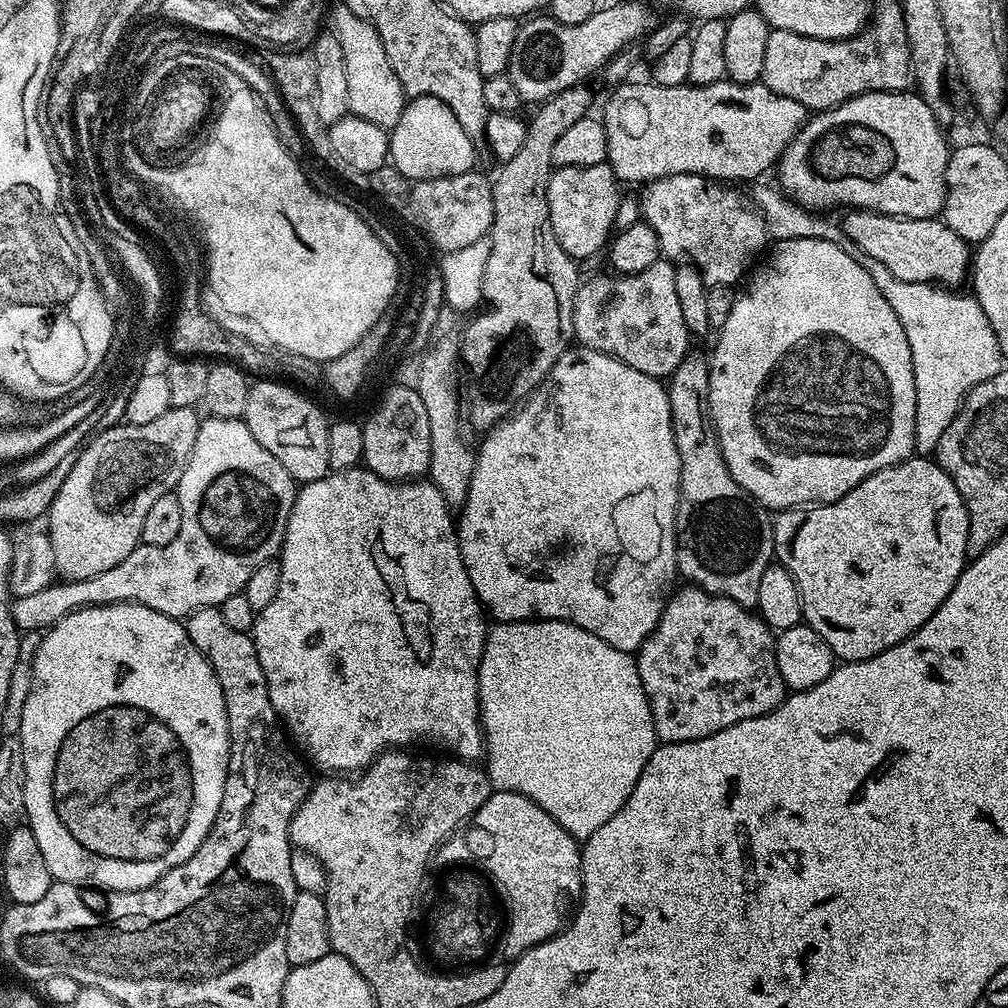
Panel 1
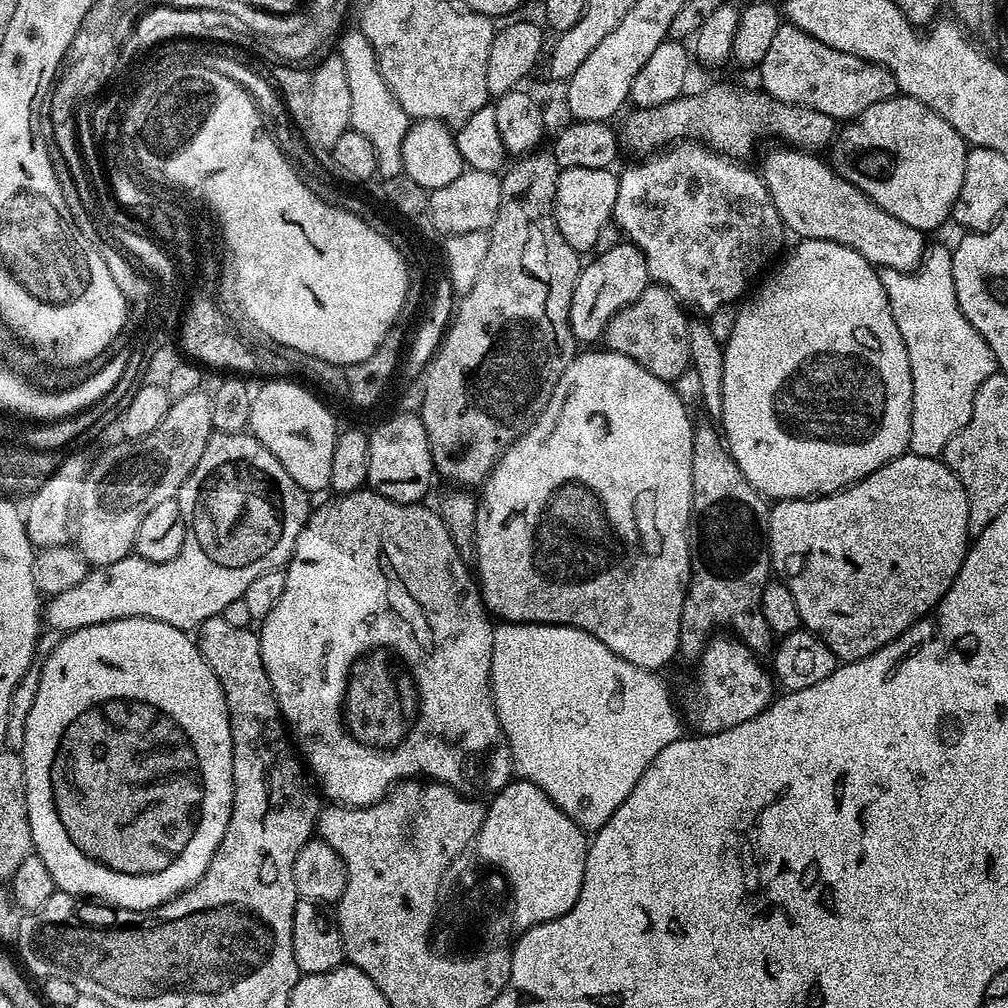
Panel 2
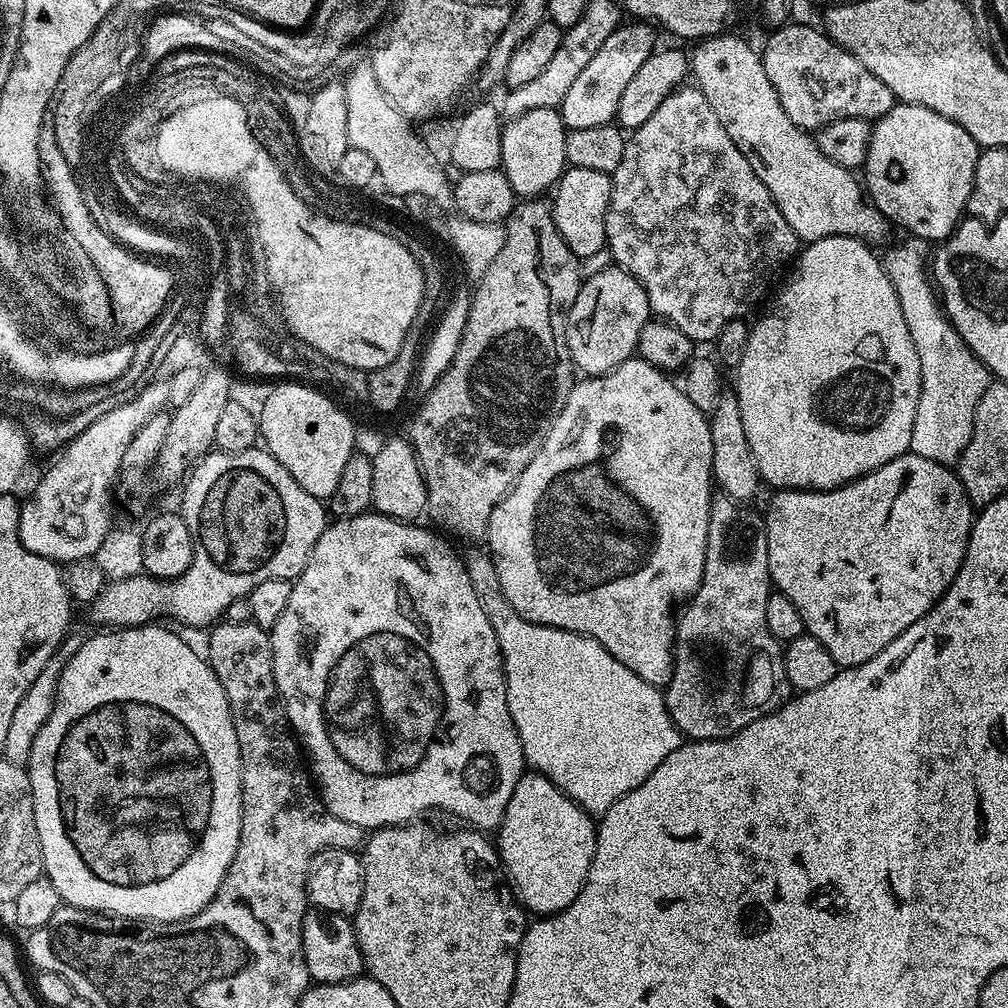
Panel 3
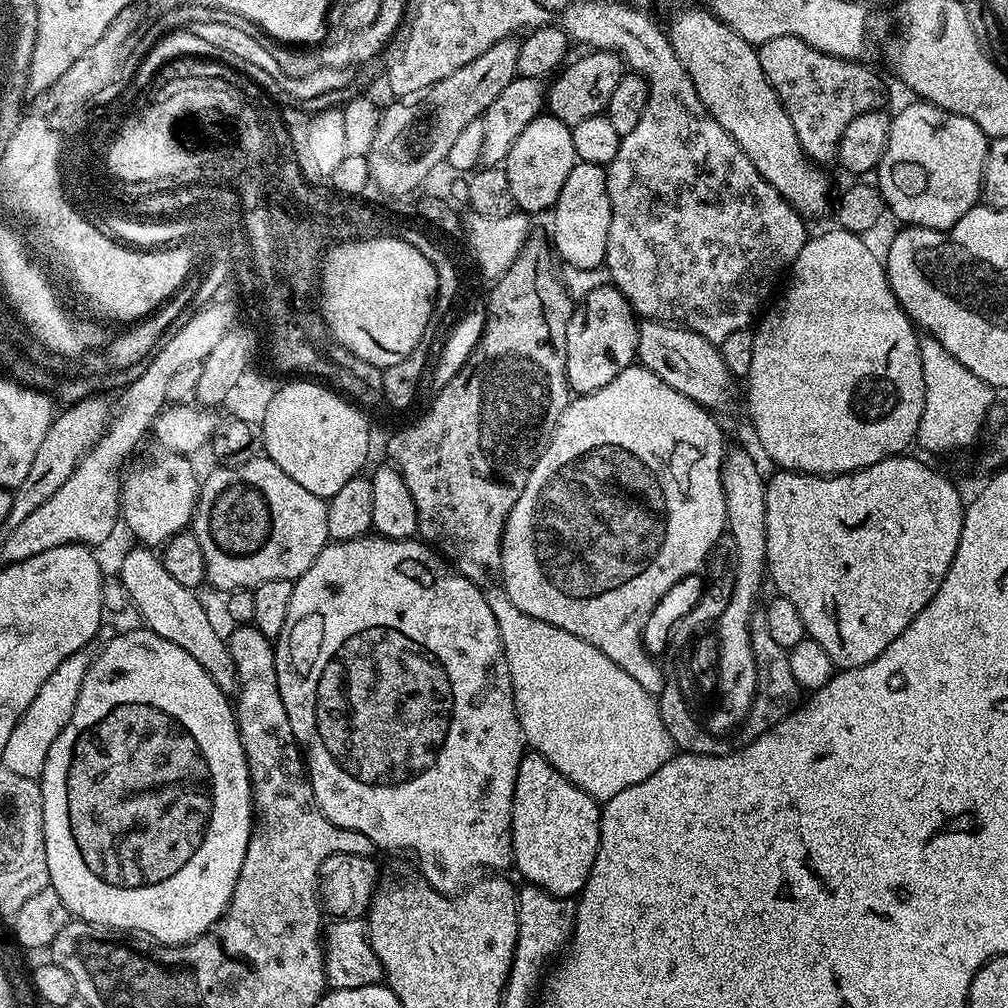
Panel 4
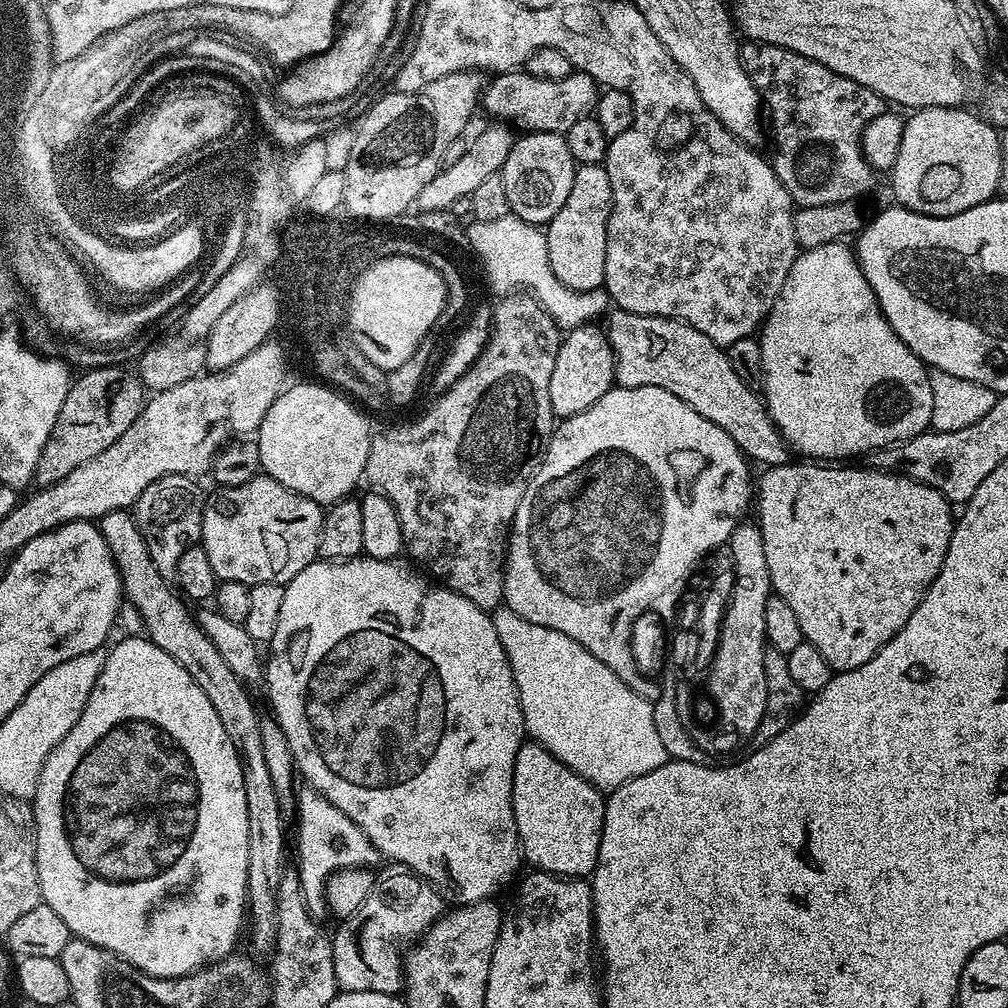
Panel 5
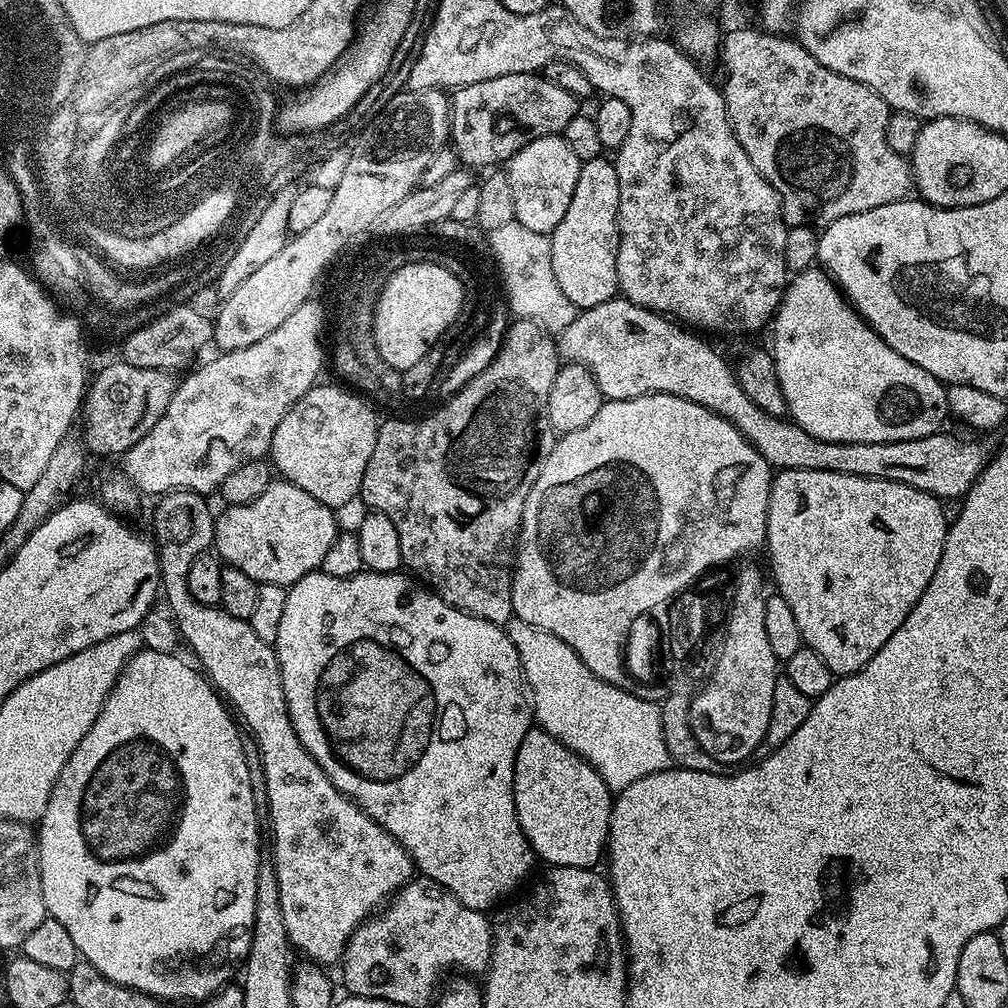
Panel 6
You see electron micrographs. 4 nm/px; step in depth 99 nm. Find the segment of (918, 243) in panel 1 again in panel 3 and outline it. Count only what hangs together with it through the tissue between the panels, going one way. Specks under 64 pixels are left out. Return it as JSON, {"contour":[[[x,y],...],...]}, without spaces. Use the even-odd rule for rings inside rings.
{"contour":[[[717,34],[709,36],[695,45],[696,49],[690,52],[690,76],[695,87],[699,88],[700,93],[706,98],[706,102],[710,102],[710,110],[714,110],[714,114],[718,114],[718,122],[722,122],[722,126],[726,130],[726,134],[730,134],[730,142],[734,142],[734,146],[738,146],[738,150],[742,150],[742,154],[746,158],[746,162],[750,162],[750,170],[754,170],[754,174],[758,174],[758,178],[762,181],[762,186],[766,186],[766,190],[770,190],[770,198],[774,198],[774,202],[778,206],[778,210],[782,210],[782,218],[786,218],[786,222],[790,222],[790,230],[794,230],[797,241],[811,242],[821,240],[827,236],[852,236],[855,240],[862,240],[869,245],[876,246],[879,240],[884,240],[888,236],[889,221],[877,210],[876,205],[866,199],[865,189],[862,187],[861,181],[858,179],[857,173],[850,168],[838,166],[838,162],[830,162],[830,158],[826,158],[826,154],[822,154],[822,150],[817,146],[815,139],[805,129],[800,128],[794,122],[790,122],[790,117],[786,115],[786,110],[782,110],[782,102],[778,102],[778,94],[774,94],[774,86],[770,86],[770,78],[766,78],[766,70],[764,69],[764,61],[761,53],[756,52],[744,40],[739,40],[736,36],[728,36],[729,34]]]}

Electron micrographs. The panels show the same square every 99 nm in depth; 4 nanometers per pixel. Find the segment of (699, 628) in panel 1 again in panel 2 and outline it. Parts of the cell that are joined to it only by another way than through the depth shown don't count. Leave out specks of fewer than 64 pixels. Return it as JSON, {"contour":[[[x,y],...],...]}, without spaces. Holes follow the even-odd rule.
{"contour":[[[716,634],[699,653],[696,664],[696,681],[684,700],[682,716],[693,733],[709,736],[730,726],[738,726],[759,712],[764,712],[774,699],[774,676],[760,665],[761,657],[752,652],[731,634]]]}

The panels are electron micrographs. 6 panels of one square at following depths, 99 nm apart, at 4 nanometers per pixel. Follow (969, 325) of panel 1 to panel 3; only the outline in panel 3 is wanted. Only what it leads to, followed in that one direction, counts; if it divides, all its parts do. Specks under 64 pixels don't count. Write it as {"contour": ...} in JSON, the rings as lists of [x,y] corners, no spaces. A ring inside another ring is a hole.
{"contour":[[[914,235],[907,239],[904,260],[887,261],[886,271],[898,294],[898,306],[902,306],[902,318],[906,318],[906,330],[910,330],[910,338],[914,338],[914,350],[918,350],[920,363],[920,397],[914,414],[914,430],[910,434],[910,451],[930,458],[930,462],[952,466],[959,461],[962,450],[966,450],[966,442],[970,442],[974,414],[982,394],[988,389],[990,373],[968,349],[943,310],[926,267],[930,256],[929,241]]]}

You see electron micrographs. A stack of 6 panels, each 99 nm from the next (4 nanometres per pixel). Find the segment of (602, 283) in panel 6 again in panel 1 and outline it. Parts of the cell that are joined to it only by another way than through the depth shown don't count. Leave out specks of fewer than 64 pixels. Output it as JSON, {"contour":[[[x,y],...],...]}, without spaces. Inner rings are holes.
{"contour":[[[606,162],[598,166],[570,166],[553,171],[548,187],[550,226],[554,230],[554,238],[558,238],[558,246],[562,246],[573,260],[588,260],[600,247],[601,251],[609,243],[622,199],[622,193],[616,187],[616,175]]]}

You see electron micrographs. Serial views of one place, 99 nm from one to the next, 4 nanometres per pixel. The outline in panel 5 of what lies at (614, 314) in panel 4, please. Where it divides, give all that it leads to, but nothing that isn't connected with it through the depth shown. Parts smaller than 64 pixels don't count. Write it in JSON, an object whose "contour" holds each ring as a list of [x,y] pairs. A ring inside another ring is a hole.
{"contour":[[[589,322],[571,329],[561,339],[558,358],[554,358],[554,374],[550,374],[550,406],[556,418],[567,418],[582,414],[602,394],[614,386],[616,379],[616,359],[612,357],[612,347],[605,329]]]}

